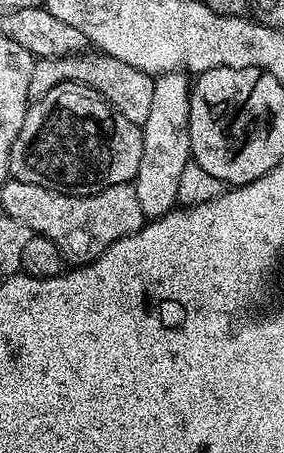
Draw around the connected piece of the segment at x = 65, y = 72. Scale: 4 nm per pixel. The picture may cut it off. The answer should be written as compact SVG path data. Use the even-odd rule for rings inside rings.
M81 52L70 56L58 56L57 58L38 58L32 64L32 77L29 99L35 100L46 96L50 88L56 86L57 80L61 82L81 82L90 88L94 88L109 102L115 113L126 116L130 124L143 128L146 124L146 115L150 113L150 104L154 101L153 75L142 72L122 60L118 60L110 54L103 52ZM40 78L48 78L40 83Z

